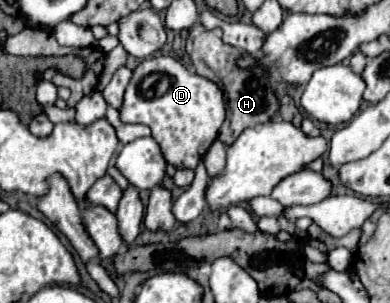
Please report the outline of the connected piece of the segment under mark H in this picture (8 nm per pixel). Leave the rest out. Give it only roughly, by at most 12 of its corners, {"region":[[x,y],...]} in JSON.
{"region":[[198,21],[186,51],[198,75],[222,86],[219,140],[280,113],[262,65],[238,69],[242,51]]}

